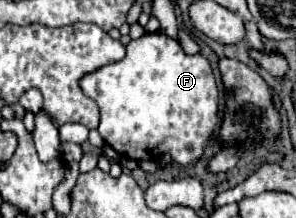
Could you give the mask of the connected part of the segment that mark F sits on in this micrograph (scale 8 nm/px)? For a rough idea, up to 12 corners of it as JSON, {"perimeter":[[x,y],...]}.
{"perimeter":[[165,33],[81,79],[99,135],[189,165],[219,129],[209,61]]}

